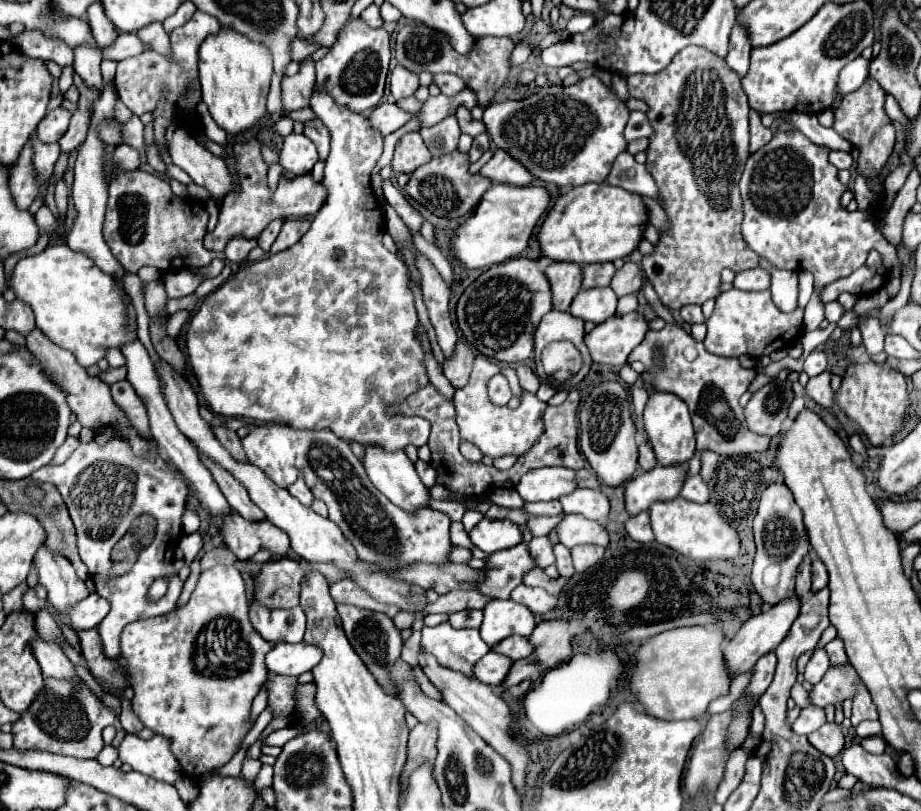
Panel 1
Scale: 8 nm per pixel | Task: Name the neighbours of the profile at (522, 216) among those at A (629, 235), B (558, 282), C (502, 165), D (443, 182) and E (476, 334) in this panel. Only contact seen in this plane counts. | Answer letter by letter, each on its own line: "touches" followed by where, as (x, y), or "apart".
A: touches (543, 218)
B: apart
C: touches (514, 185)
D: touches (477, 204)
E: touches (502, 262)

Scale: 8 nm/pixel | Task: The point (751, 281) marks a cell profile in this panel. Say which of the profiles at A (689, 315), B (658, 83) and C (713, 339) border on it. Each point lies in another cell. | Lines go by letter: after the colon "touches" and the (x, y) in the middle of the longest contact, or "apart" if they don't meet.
A: apart
B: touches (747, 269)
C: touches (750, 291)

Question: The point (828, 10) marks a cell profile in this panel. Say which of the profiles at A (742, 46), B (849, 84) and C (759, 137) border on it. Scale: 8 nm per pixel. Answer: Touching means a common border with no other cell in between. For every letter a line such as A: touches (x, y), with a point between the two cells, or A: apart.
A: touches (749, 62)
B: touches (837, 78)
C: touches (756, 110)

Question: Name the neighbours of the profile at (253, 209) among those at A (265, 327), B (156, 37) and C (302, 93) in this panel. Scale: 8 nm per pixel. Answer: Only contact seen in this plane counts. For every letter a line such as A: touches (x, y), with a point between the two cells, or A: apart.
A: touches (323, 199)
B: apart
C: apart

